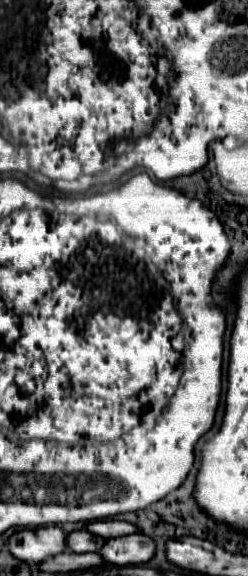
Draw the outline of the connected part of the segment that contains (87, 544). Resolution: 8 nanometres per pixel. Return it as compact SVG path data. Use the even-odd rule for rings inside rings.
M72 531L66 535L66 547L72 553L88 553L88 551L96 551L98 547L104 545L104 537L92 535L92 533L84 533L84 531Z

